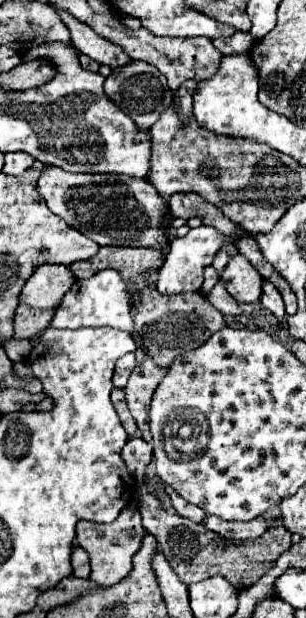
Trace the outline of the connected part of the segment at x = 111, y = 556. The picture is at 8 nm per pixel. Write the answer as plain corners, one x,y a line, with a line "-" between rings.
132,505
124,507
124,511
118,515
114,523
102,525
102,523
92,523
92,521
80,521
76,525
76,543
88,553
90,565
92,565
92,575
90,579
110,587
120,583
130,571
132,571
132,555
140,549
142,537
146,535
146,529
142,527
140,521
140,511

